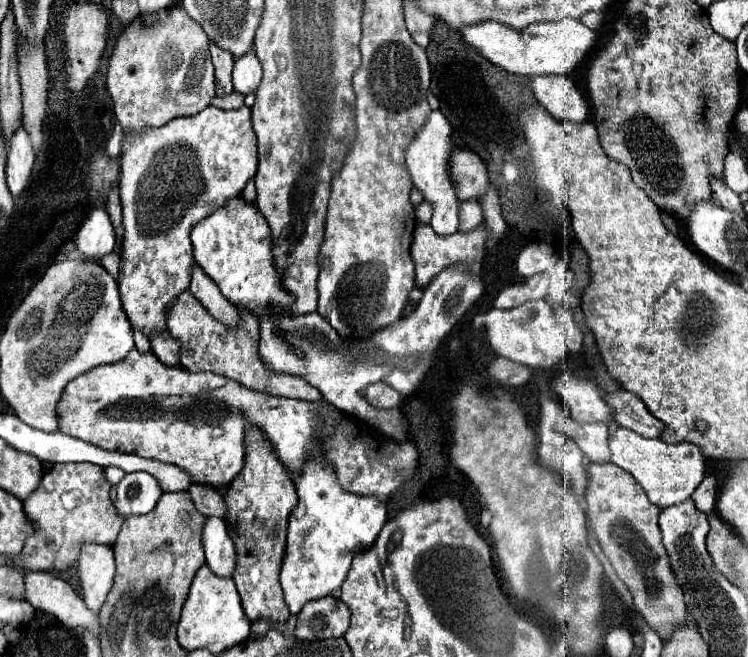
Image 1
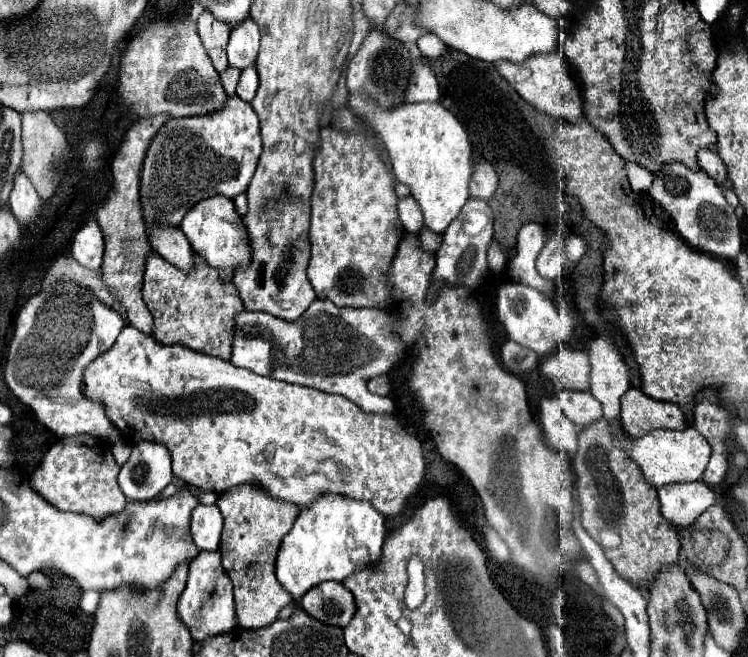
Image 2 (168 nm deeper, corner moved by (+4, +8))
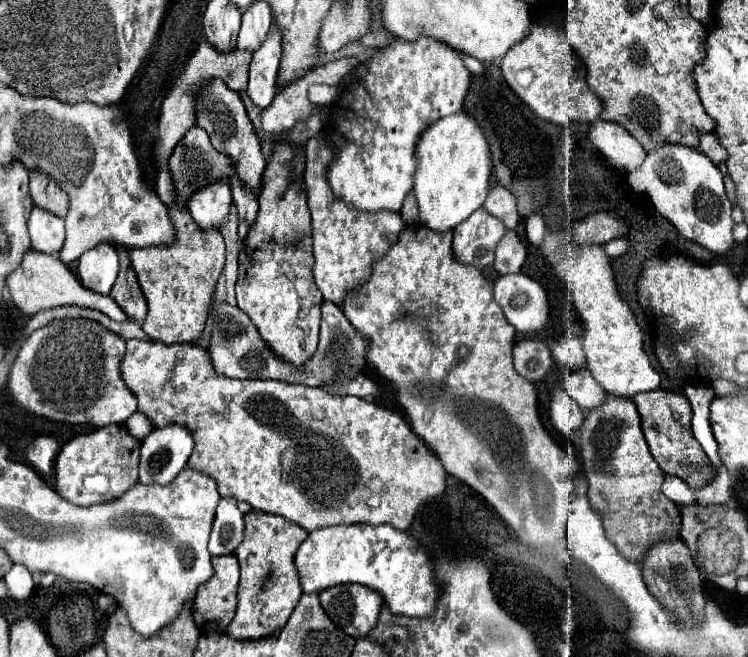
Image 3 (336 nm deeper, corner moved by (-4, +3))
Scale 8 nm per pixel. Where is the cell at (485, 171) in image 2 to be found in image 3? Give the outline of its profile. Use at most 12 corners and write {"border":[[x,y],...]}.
{"border":[[503,185],[489,189],[483,209],[507,229],[519,223],[515,197]]}

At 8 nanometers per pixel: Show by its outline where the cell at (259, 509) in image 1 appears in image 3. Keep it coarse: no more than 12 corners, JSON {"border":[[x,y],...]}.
{"border":[[243,515],[233,639],[281,631],[303,595],[289,519]]}

